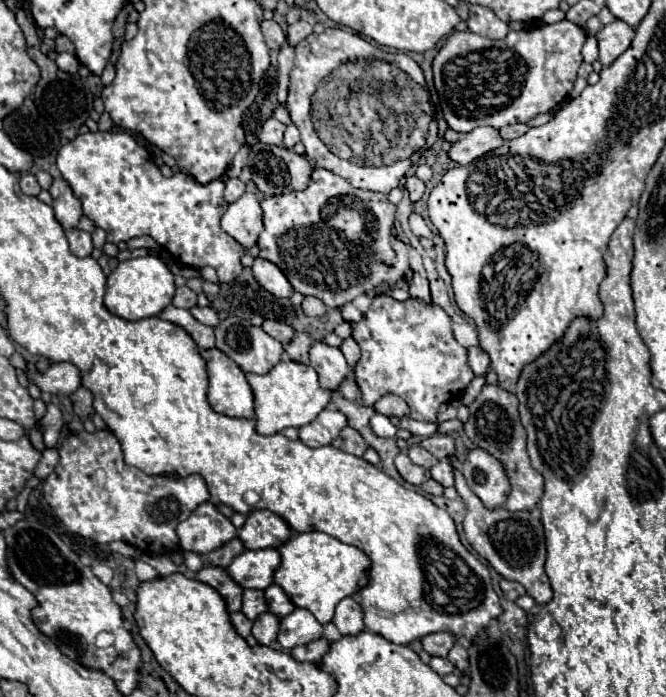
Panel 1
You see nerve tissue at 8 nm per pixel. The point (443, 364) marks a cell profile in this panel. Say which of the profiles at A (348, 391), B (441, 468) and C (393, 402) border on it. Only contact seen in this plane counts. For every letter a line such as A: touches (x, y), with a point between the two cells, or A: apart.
A: touches (357, 385)
B: apart
C: touches (399, 397)

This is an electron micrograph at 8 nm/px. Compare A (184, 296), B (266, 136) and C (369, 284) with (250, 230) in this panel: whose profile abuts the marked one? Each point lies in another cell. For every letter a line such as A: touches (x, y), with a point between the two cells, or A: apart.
A: apart
B: apart
C: touches (262, 220)

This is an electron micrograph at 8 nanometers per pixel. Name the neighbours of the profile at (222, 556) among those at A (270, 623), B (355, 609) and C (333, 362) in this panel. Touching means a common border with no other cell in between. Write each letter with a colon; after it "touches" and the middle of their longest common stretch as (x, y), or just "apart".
A: apart
B: apart
C: apart

